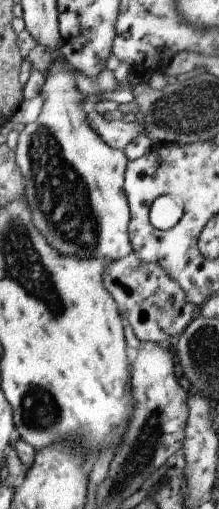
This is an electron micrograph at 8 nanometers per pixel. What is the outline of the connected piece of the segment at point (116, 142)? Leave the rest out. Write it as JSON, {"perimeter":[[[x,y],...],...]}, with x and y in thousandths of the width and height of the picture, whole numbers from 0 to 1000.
{"perimeter":[[[411,210],[397,218],[397,242],[507,291],[566,293],[626,265],[644,261],[671,265],[671,259],[644,253],[635,240],[635,236],[589,242],[562,236],[489,238]]]}

